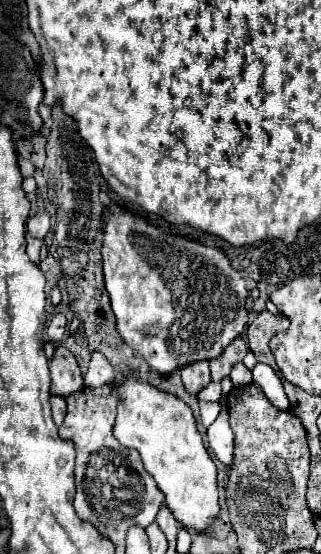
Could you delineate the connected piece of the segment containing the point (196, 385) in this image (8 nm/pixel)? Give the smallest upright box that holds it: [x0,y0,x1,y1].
[180,362,210,394]

